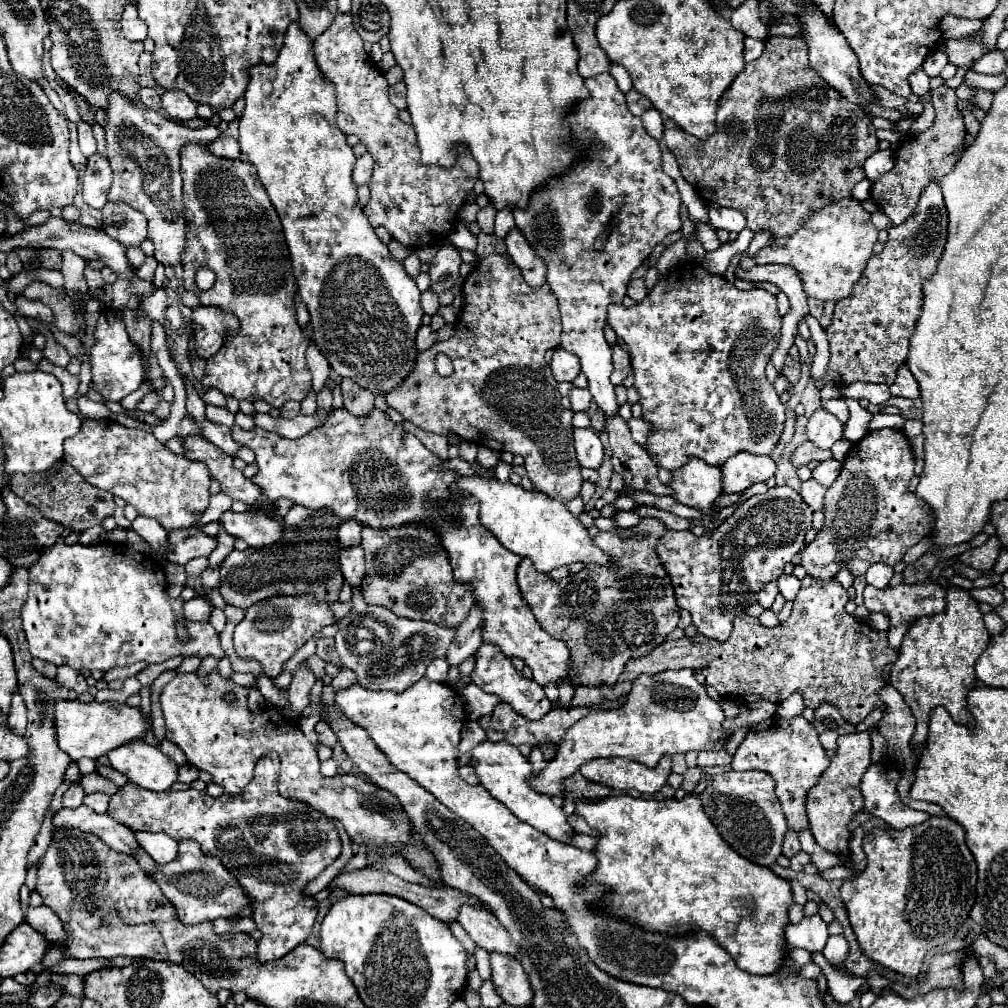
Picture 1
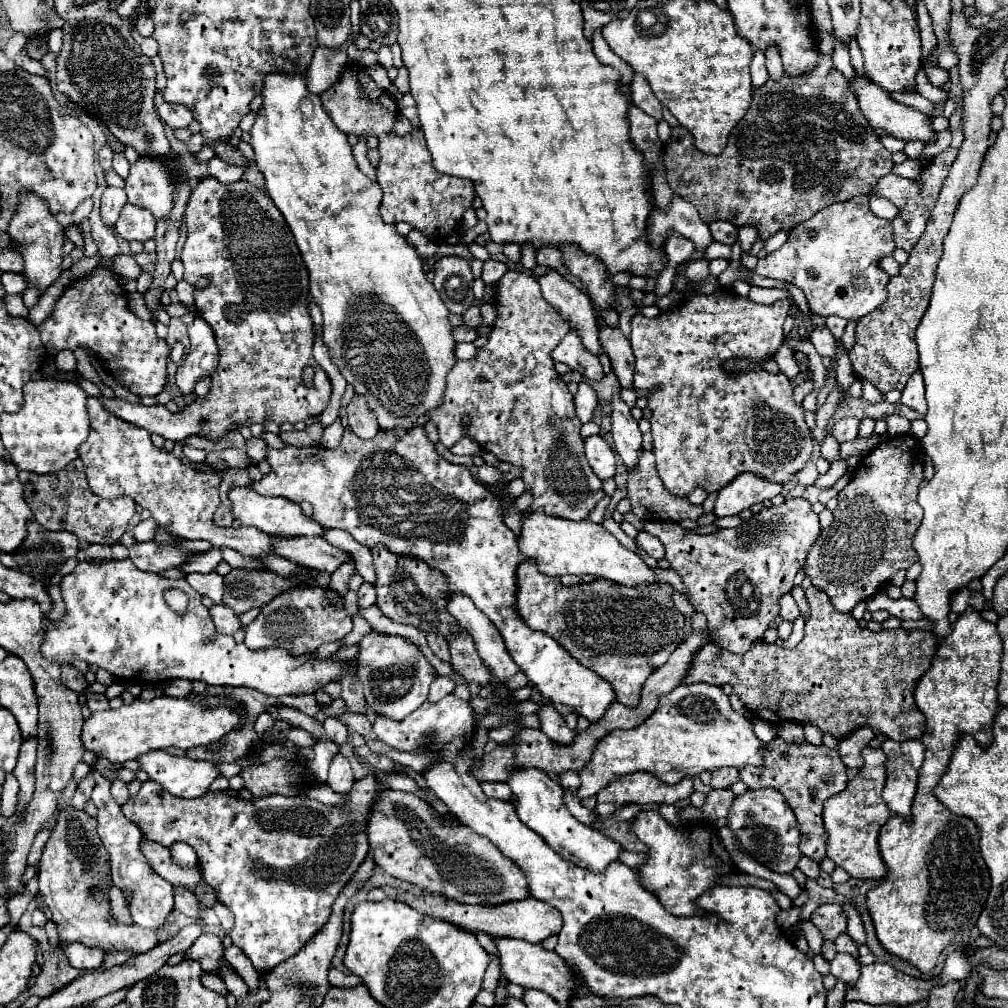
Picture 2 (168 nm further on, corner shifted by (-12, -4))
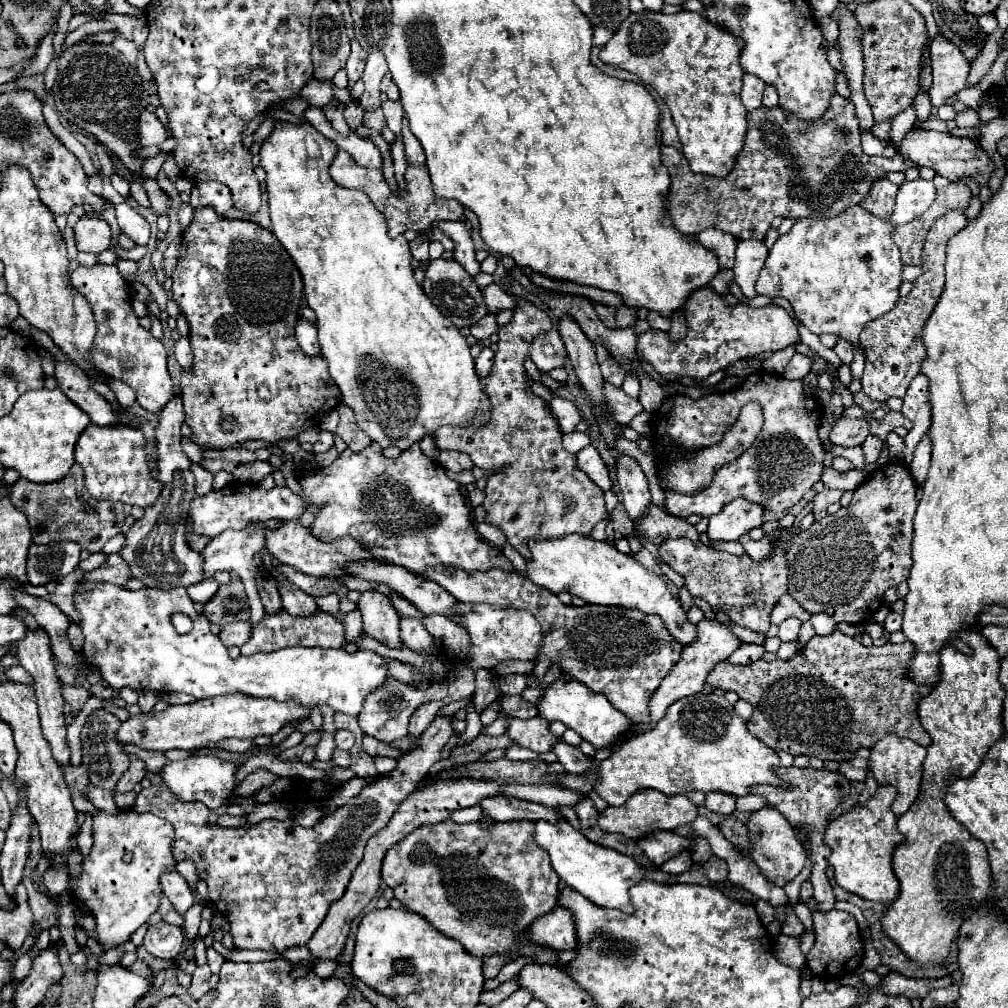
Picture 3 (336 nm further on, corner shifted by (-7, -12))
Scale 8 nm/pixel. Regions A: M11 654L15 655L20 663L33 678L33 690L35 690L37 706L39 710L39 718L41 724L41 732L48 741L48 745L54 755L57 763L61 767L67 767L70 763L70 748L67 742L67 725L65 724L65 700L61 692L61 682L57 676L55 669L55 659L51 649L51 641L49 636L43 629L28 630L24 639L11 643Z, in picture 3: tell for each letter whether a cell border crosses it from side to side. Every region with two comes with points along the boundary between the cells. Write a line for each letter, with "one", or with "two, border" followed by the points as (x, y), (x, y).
A: one

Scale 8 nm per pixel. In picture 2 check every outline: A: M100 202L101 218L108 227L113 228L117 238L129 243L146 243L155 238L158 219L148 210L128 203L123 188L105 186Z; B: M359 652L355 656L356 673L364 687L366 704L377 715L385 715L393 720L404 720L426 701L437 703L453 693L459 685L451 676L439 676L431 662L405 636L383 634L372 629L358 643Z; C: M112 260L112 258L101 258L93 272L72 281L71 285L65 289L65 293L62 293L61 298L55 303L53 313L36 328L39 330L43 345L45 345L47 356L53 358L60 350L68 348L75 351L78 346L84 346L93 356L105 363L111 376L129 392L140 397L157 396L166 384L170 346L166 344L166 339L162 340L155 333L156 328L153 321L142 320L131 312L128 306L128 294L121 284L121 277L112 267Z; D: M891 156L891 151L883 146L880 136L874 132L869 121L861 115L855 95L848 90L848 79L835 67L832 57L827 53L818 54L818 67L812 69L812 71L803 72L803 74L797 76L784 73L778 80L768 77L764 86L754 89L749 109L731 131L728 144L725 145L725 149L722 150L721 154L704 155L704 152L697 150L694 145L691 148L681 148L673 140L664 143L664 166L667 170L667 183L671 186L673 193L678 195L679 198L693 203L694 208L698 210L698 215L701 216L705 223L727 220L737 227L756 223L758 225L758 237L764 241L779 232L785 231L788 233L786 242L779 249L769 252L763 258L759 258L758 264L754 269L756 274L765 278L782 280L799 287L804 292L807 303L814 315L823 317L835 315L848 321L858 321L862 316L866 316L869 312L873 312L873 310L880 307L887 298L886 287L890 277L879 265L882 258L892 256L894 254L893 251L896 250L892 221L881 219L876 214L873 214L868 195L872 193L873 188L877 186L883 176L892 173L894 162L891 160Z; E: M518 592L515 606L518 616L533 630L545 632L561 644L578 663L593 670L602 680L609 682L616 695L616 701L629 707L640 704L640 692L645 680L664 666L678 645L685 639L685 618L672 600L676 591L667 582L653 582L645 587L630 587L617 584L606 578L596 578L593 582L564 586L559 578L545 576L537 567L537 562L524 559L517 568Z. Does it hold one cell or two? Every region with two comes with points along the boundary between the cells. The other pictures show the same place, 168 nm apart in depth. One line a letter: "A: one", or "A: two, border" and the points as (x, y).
A: two, border (127, 203), (122, 206), (113, 227)
B: two, border (437, 674), (430, 684), (426, 697), (427, 700)
C: one
D: two, border (867, 195), (857, 195), (827, 205), (801, 221), (788, 233)
E: one

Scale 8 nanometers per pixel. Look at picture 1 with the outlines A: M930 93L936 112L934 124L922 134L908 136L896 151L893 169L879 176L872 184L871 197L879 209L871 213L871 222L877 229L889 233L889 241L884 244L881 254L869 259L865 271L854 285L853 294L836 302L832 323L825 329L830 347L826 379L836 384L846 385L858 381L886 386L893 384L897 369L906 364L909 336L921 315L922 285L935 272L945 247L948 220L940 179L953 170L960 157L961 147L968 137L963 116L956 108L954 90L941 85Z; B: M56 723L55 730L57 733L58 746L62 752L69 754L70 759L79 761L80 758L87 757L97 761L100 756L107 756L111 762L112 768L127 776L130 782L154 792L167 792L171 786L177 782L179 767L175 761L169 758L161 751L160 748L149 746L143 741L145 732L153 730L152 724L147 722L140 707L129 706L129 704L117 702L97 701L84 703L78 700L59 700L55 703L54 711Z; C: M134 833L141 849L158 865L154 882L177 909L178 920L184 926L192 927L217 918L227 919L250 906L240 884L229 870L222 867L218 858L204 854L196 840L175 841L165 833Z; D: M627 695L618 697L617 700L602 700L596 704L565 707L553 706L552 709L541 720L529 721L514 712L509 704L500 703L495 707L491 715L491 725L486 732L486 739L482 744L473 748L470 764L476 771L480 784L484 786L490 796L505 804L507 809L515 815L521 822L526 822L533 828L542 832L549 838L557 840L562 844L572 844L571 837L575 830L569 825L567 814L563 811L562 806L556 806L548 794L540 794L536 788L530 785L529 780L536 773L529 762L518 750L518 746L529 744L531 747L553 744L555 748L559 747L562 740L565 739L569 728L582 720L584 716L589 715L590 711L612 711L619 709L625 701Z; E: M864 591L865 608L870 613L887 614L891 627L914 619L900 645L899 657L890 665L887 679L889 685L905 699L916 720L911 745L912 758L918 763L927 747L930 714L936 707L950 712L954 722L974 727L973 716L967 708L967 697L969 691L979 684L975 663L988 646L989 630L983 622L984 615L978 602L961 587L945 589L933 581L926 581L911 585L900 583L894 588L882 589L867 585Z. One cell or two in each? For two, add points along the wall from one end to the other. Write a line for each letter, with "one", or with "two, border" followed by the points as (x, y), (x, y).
A: two, border (939, 180), (932, 180), (922, 190), (913, 213), (898, 225), (892, 223), (879, 209)
B: two, border (142, 740), (137, 739), (134, 742), (120, 745), (105, 754)
C: two, border (178, 841), (176, 858), (168, 863), (158, 865)
D: two, border (486, 739), (493, 742), (504, 740), (516, 747)
E: two, border (947, 589), (945, 606), (942, 611), (914, 619)

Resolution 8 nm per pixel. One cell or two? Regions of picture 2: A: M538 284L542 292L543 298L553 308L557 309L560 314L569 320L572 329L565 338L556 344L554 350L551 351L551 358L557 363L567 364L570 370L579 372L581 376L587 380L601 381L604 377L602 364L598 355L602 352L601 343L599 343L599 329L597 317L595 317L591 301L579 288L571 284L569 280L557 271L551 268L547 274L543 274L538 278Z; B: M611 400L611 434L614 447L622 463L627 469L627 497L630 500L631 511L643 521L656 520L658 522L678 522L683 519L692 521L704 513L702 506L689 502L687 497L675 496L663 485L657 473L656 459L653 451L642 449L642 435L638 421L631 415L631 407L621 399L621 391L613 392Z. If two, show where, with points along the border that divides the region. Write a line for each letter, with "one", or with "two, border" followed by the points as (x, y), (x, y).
A: two, border (571, 329), (576, 332), (577, 338), (582, 345), (588, 351), (597, 355)
B: two, border (642, 449), (637, 457), (636, 465), (627, 469)

